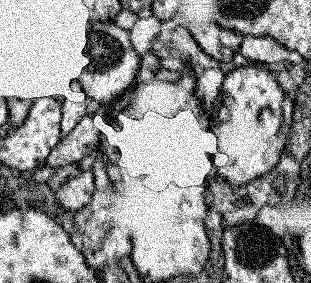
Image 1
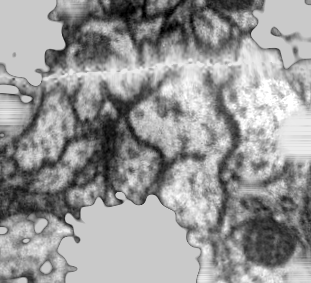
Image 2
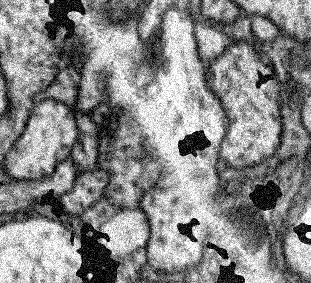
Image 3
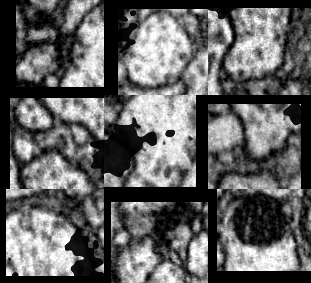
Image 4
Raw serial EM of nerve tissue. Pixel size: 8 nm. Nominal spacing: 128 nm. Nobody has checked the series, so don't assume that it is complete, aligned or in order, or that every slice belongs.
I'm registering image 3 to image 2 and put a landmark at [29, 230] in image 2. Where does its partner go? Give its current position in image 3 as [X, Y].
[28, 232]

